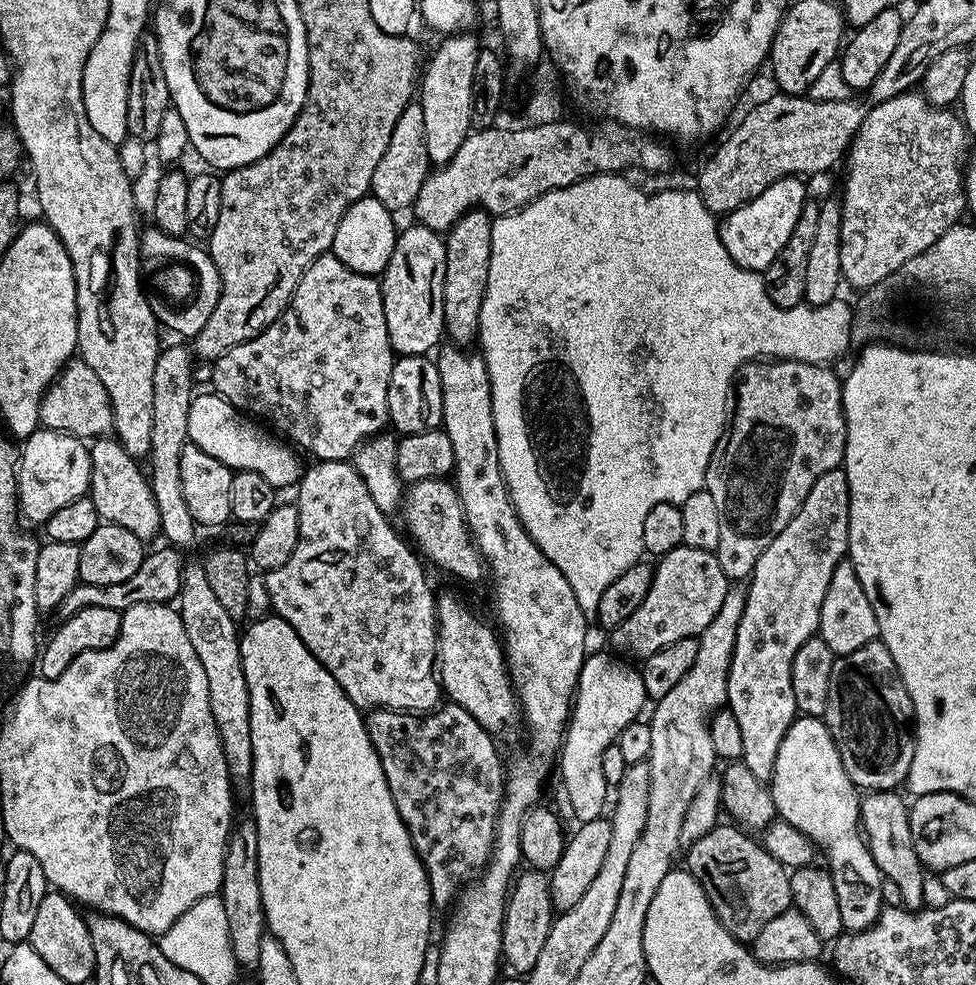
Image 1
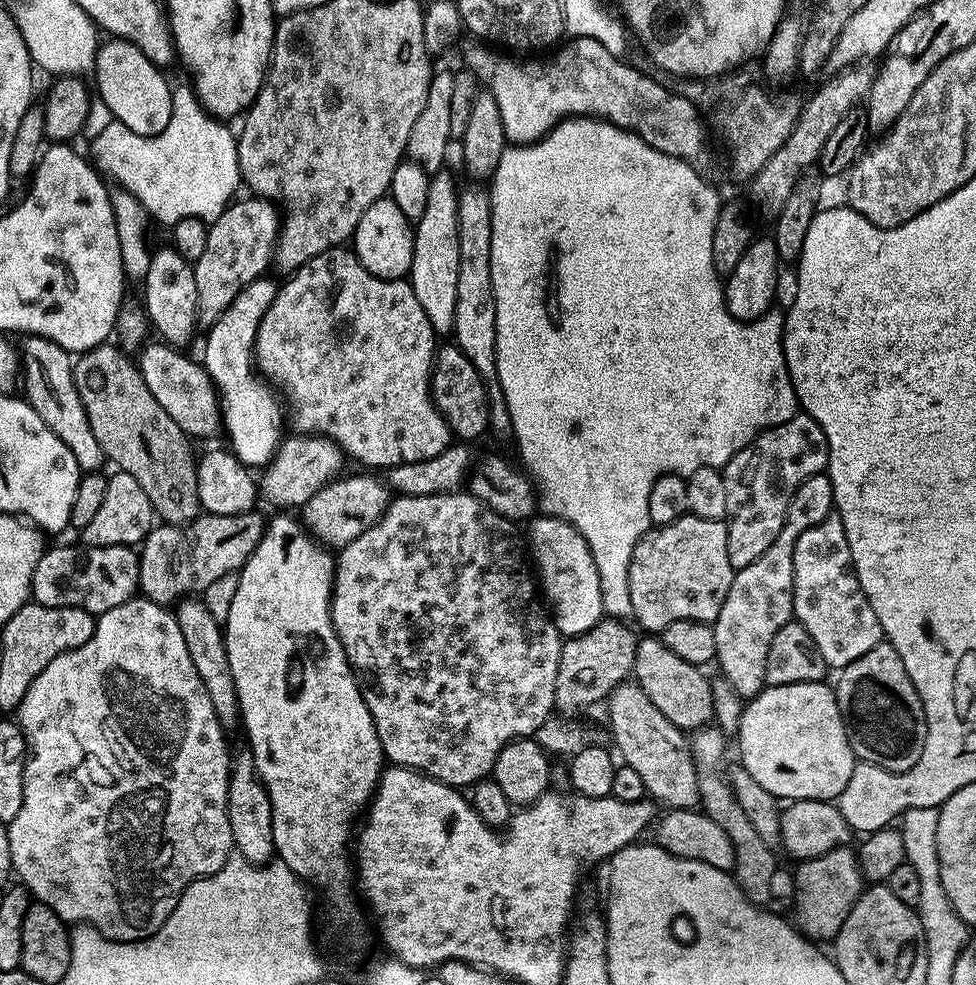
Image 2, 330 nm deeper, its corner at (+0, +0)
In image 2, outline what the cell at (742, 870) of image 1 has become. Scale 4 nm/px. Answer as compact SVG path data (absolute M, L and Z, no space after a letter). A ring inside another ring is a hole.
M715 726L697 728L691 733L688 748L692 752L692 761L696 775L700 777L698 782L698 794L700 795L699 807L712 819L717 826L722 826L726 838L730 838L730 846L734 848L734 879L747 900L761 906L767 905L772 896L772 879L776 876L776 856L771 847L759 838L754 825L746 818L745 811L738 804L734 796L734 790L729 781L725 779L726 765L724 755L728 752L729 737L724 731Z

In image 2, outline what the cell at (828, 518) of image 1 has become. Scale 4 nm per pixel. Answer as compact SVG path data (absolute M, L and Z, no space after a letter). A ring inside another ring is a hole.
M821 474L806 478L806 482L802 482L802 486L798 486L788 507L786 518L782 522L782 530L778 530L778 538L774 538L774 542L770 542L770 550L766 550L766 554L762 554L762 558L754 558L754 562L750 562L750 566L739 569L733 575L730 594L726 594L726 602L722 602L722 610L718 610L718 618L712 624L712 629L716 643L715 663L720 664L719 675L726 682L730 682L730 686L734 686L734 690L740 696L751 698L764 691L766 687L764 682L766 653L770 651L770 641L774 638L774 634L778 634L778 630L782 630L782 626L786 626L793 619L794 542L798 542L798 538L806 530L810 530L810 526L818 526L818 522L822 522L822 518L833 515L833 512L832 483L828 475Z

